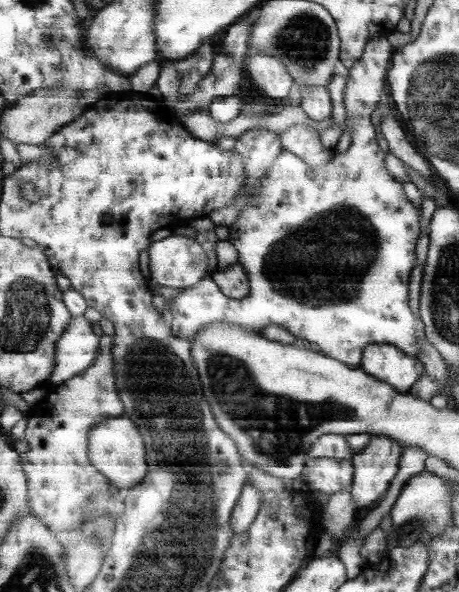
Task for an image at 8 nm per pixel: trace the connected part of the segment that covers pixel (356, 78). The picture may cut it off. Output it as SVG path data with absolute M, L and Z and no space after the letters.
M375 36L367 45L364 55L361 60L356 63L347 73L347 84L344 90L344 103L347 111L346 125L352 130L353 141L351 147L345 152L337 153L337 156L327 162L324 166L314 168L310 166L301 156L295 155L292 151L284 150L269 170L269 173L254 184L255 200L253 200L246 209L244 209L236 222L229 227L231 230L229 239L231 243L240 251L240 263L245 268L250 279L251 293L243 299L230 299L225 296L217 283L212 279L212 276L207 275L195 287L187 287L181 290L175 297L169 299L169 291L167 287L154 283L151 277L147 278L147 284L151 287L155 296L162 295L166 297L172 307L171 326L173 335L180 336L183 339L191 340L197 332L204 330L213 322L229 322L243 326L245 329L254 332L260 332L267 325L276 323L282 325L296 338L307 339L311 343L316 343L320 346L320 351L333 359L341 360L352 368L359 368L364 357L365 348L371 344L391 344L402 349L411 357L419 357L419 352L422 350L422 343L427 340L426 326L421 317L415 317L410 304L410 283L411 273L415 269L415 261L418 259L417 244L419 243L421 232L421 210L416 207L404 191L404 184L395 178L388 170L386 163L385 151L381 149L379 141L375 139L379 132L379 127L373 125L371 115L377 108L377 103L381 101L383 89L388 85L387 74L392 63L395 49L393 45L387 41L385 36Z

